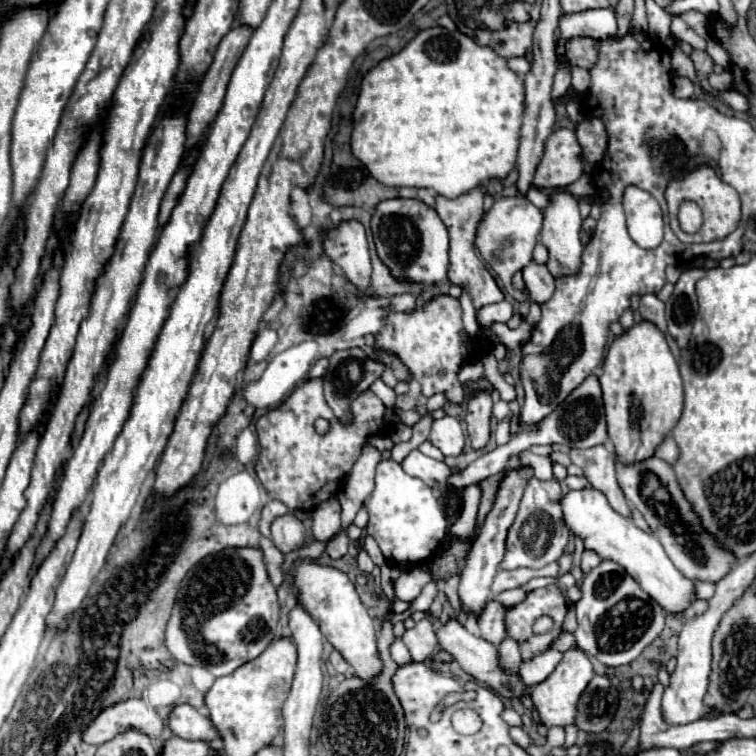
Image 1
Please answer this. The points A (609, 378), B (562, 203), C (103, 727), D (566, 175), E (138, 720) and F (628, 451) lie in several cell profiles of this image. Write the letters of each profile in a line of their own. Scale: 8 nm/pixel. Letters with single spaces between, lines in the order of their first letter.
A F
B
C E
D

